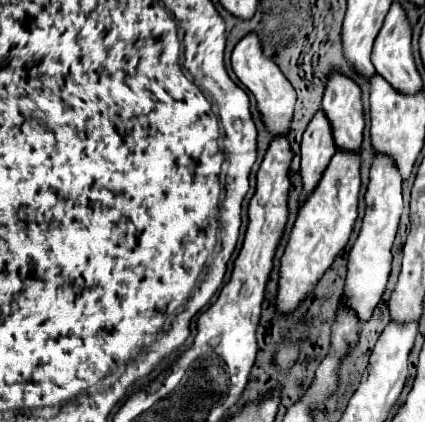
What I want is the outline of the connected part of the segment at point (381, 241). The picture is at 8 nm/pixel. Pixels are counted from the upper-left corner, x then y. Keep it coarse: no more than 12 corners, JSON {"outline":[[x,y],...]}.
{"outline":[[374,155],[344,297],[364,323],[378,305],[402,215],[402,177]]}

